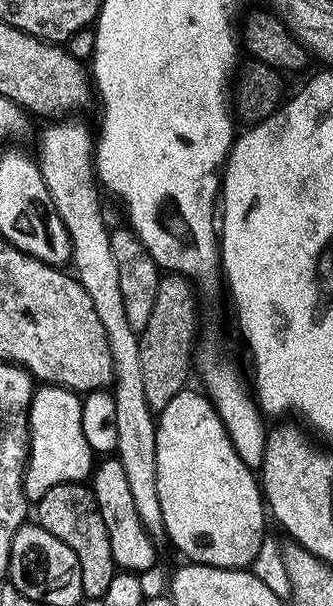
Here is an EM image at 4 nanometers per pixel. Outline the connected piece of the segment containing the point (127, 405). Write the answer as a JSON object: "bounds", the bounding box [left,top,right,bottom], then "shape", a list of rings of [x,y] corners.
{"bounds":[37,118,164,538],"shape":[[[59,118],[43,132],[43,142],[39,146],[37,163],[45,186],[53,198],[53,206],[57,214],[65,222],[67,232],[71,236],[71,251],[73,253],[74,275],[79,281],[89,298],[93,298],[94,309],[97,316],[105,326],[105,334],[109,338],[109,346],[113,354],[115,366],[115,378],[113,381],[113,395],[117,406],[117,440],[118,446],[115,454],[125,469],[129,488],[132,491],[133,502],[136,503],[137,514],[148,533],[153,538],[162,537],[164,530],[164,515],[161,514],[160,499],[157,497],[157,456],[156,456],[156,413],[152,412],[149,402],[145,402],[145,382],[141,378],[141,354],[139,353],[139,337],[131,328],[126,318],[125,302],[122,300],[120,279],[118,278],[117,261],[113,258],[113,250],[110,248],[111,232],[103,221],[103,208],[99,205],[100,185],[95,174],[95,162],[93,159],[93,132],[79,121],[79,118]]]}

